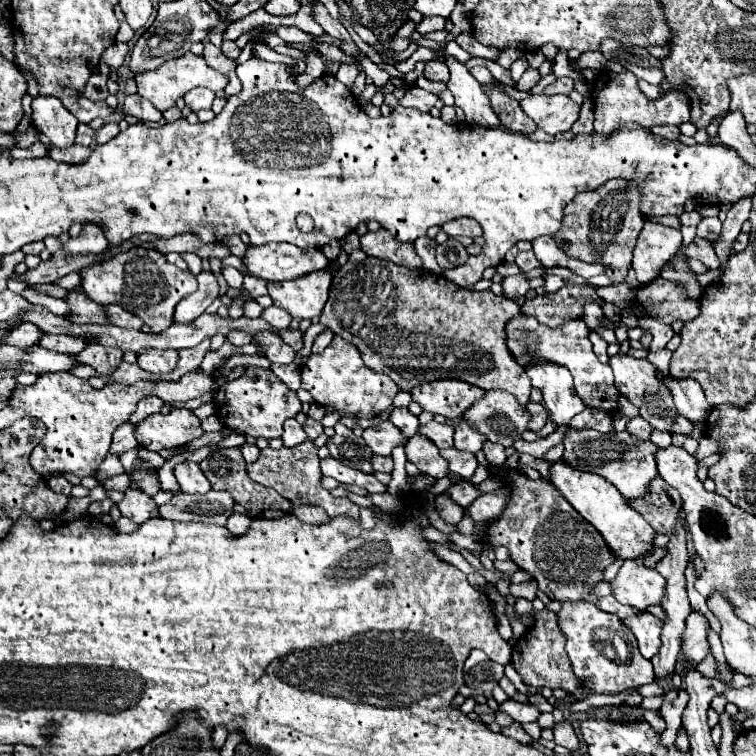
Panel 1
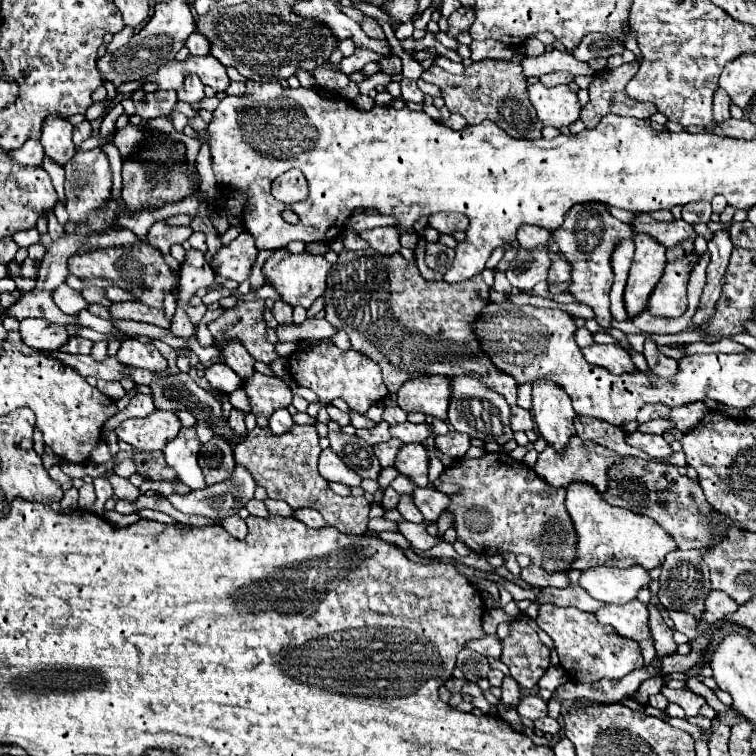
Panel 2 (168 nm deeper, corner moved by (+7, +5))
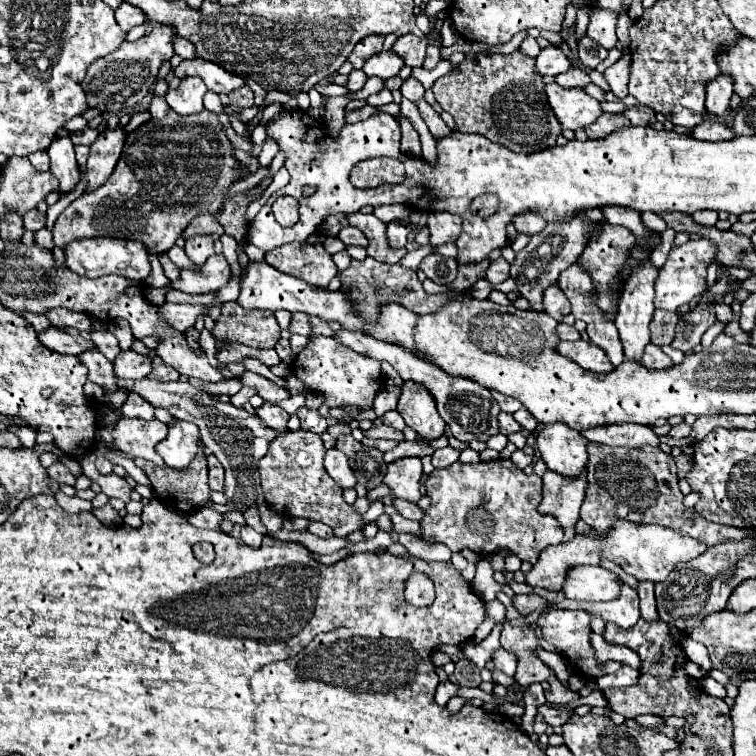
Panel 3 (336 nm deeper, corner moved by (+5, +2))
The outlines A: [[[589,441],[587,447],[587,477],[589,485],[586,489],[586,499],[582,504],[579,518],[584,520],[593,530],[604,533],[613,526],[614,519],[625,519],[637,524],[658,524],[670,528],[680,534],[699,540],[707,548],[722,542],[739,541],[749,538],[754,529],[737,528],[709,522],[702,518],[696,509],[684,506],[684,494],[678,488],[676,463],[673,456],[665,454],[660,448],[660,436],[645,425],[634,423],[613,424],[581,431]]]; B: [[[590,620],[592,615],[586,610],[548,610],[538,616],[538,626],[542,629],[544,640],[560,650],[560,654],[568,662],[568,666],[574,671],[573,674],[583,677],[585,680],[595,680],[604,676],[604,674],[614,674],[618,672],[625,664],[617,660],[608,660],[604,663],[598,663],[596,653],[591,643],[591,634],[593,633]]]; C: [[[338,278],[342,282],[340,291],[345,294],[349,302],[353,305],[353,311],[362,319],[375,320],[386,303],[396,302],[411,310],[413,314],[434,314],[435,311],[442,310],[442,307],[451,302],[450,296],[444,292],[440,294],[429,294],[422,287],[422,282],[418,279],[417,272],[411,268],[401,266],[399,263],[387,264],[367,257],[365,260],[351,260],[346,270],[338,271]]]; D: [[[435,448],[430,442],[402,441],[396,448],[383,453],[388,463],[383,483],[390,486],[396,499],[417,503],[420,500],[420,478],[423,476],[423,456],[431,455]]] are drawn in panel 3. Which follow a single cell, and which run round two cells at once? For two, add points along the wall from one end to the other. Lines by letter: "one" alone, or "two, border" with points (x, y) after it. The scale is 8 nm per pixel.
A: two, border (589, 442), (599, 442), (606, 445), (628, 448), (647, 444), (658, 447)
B: one
C: one
D: two, border (420, 458), (416, 456), (399, 457), (388, 463)

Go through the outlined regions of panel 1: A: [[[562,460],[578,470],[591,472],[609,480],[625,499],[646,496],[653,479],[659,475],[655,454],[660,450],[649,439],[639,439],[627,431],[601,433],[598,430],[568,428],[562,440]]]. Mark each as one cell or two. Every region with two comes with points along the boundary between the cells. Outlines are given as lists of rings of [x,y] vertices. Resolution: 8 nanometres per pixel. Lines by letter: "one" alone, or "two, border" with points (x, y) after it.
A: one

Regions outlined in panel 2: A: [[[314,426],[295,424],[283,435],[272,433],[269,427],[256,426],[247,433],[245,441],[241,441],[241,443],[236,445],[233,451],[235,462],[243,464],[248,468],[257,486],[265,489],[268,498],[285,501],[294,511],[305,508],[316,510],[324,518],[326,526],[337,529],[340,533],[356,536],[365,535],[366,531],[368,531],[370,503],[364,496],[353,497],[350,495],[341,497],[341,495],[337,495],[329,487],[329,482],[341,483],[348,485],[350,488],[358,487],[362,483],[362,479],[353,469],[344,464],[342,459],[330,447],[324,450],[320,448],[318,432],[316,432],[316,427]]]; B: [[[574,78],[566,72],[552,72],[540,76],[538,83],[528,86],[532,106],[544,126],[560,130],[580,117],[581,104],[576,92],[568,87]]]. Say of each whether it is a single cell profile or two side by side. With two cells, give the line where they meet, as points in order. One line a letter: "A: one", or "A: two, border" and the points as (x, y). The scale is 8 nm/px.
A: two, border (322, 449), (318, 456), (317, 469), (328, 482)
B: two, border (539, 81), (548, 86), (563, 83), (567, 85)

